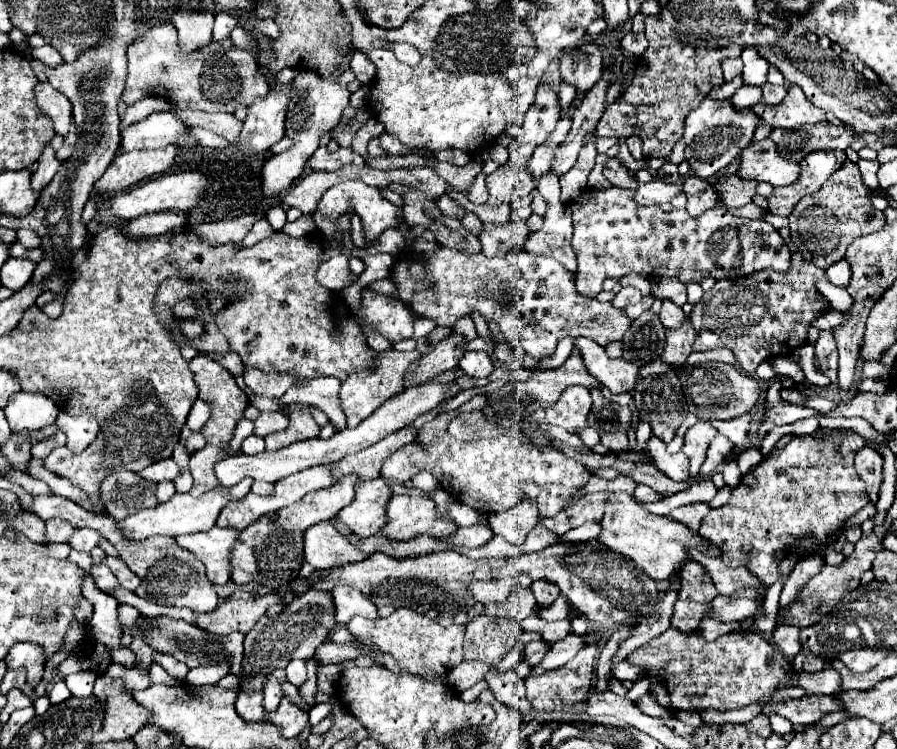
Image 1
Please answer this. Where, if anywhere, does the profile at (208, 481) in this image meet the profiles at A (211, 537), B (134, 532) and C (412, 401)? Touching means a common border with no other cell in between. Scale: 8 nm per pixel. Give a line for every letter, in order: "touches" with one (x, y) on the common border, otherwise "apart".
A: apart
B: touches (203, 492)
C: touches (214, 471)

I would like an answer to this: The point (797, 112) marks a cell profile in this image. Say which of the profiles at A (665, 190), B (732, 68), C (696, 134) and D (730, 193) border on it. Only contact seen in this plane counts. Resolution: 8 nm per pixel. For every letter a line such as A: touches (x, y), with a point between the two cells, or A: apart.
A: apart
B: apart
C: touches (757, 114)
D: apart

